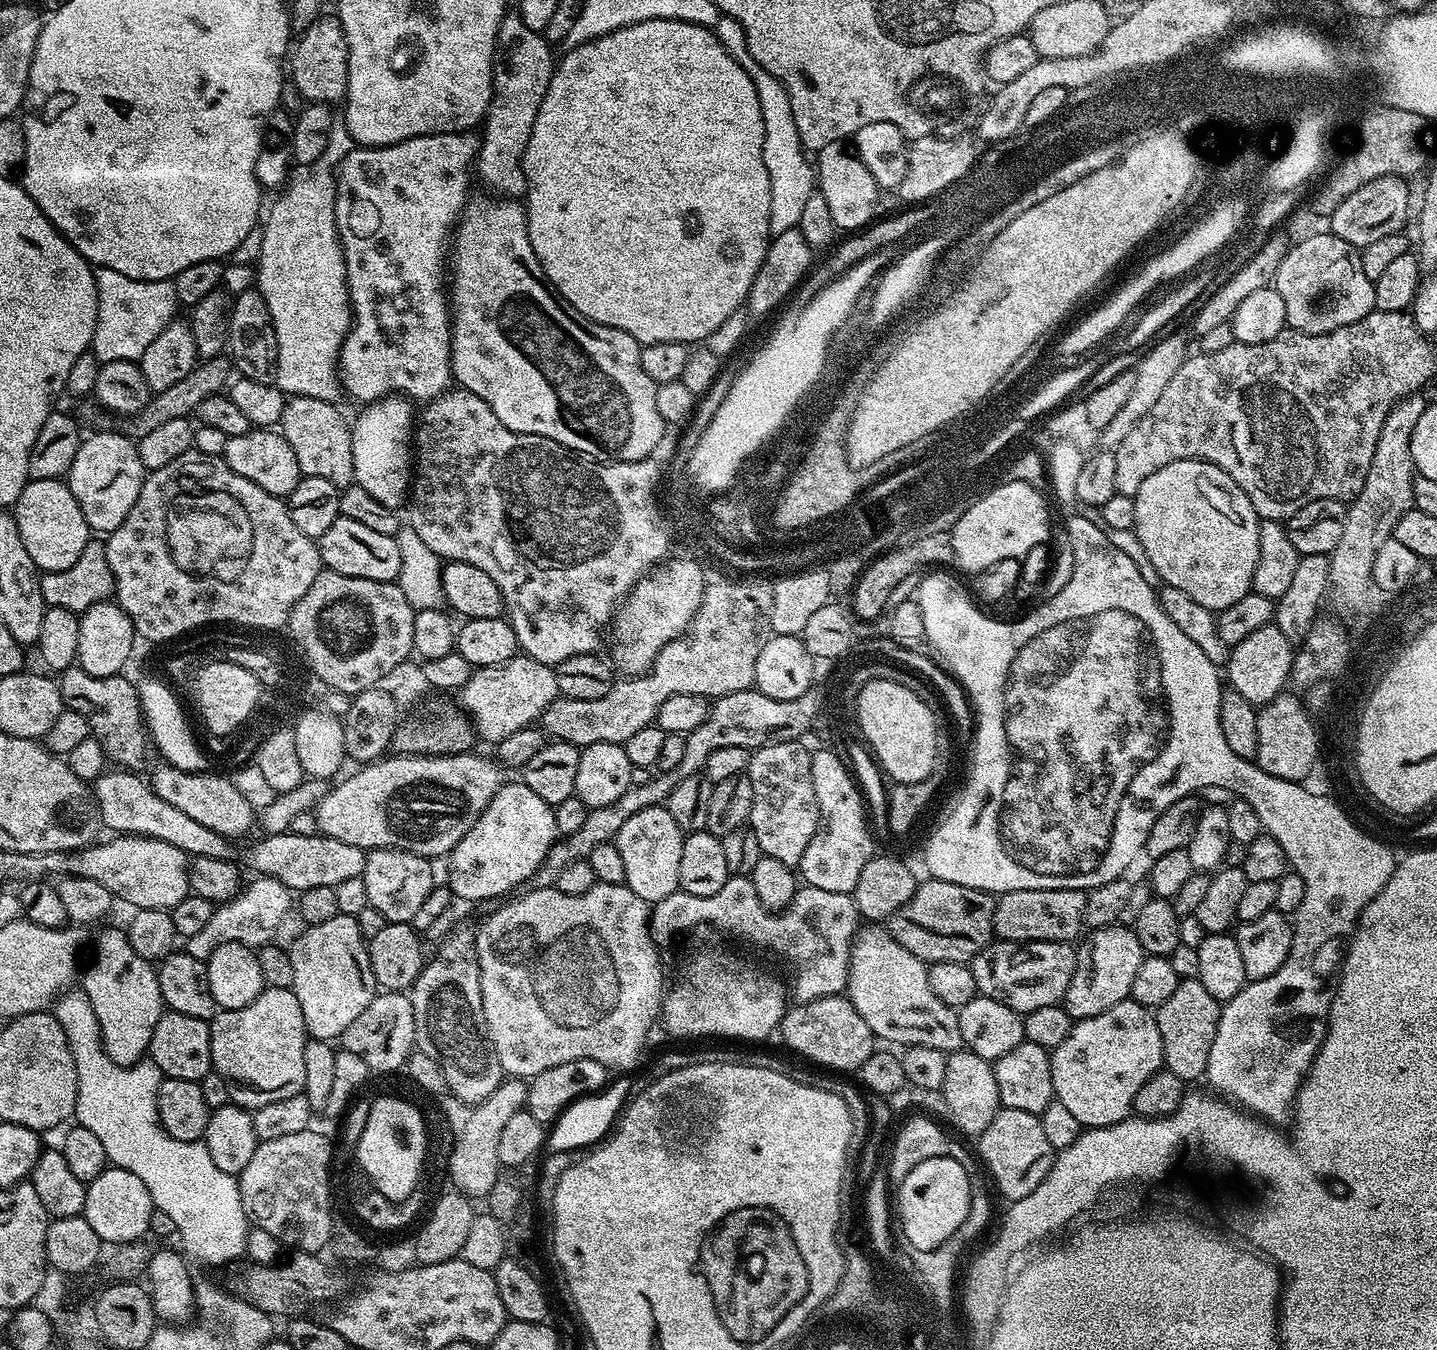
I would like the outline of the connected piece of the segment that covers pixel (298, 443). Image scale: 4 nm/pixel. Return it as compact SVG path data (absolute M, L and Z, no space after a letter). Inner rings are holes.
M293 396L285 399L282 418L278 425L279 431L290 442L294 454L298 457L298 466L301 473L314 478L326 478L326 482L336 485L343 490L354 480L354 454L352 453L352 429L349 421L344 421L344 416L339 412L337 405L319 398Z

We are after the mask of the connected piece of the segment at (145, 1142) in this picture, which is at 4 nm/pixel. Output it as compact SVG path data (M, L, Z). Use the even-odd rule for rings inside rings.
M69 990L54 1004L54 1014L68 1035L68 1045L72 1047L80 1075L75 1123L90 1130L102 1141L109 1165L130 1170L130 1174L138 1174L138 1178L146 1182L154 1207L170 1214L176 1227L176 1236L184 1239L183 1251L193 1261L196 1259L204 1264L228 1264L240 1255L243 1257L248 1246L250 1221L242 1206L239 1179L214 1166L214 1158L210 1158L210 1150L206 1150L203 1139L179 1140L164 1130L156 1109L162 1079L160 1067L150 1058L145 1058L130 1068L109 1058L105 1045L100 1040L100 1020L94 1014L94 1006L90 1006L88 998L83 990Z

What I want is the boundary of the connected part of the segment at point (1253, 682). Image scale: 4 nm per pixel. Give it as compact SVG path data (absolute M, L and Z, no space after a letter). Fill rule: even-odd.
M1276 623L1267 624L1262 630L1254 630L1254 634L1242 638L1242 642L1231 645L1226 661L1227 683L1229 680L1231 691L1242 694L1253 706L1263 706L1285 691L1284 683L1289 683L1293 657L1293 641L1278 630Z

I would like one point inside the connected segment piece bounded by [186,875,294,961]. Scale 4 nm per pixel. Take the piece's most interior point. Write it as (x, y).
(253, 915)

